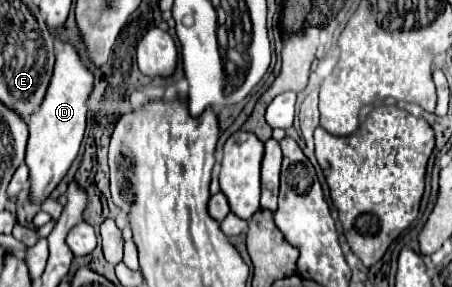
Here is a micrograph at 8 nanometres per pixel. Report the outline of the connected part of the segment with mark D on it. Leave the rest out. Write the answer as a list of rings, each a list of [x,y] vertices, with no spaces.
[[[62,44],[62,48],[56,52],[54,76],[50,80],[40,112],[32,114],[30,118],[30,138],[26,148],[26,166],[30,170],[28,200],[32,206],[36,206],[36,210],[40,210],[42,202],[64,180],[78,156],[86,130],[86,100],[92,92],[92,80],[94,76],[78,52],[70,44]]]

